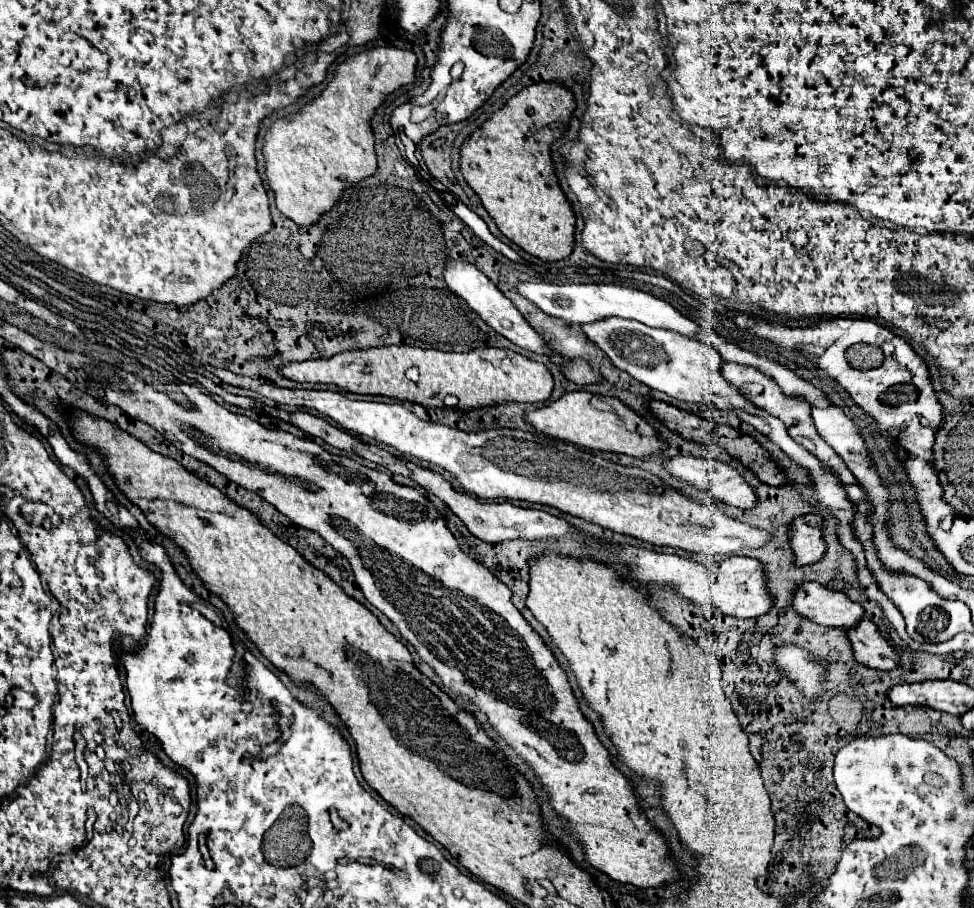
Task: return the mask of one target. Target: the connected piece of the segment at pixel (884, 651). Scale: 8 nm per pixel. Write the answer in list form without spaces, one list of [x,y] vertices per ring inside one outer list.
[[[861,620],[859,626],[853,628],[853,652],[861,664],[875,670],[895,670],[901,664],[901,656],[893,644],[871,620]]]

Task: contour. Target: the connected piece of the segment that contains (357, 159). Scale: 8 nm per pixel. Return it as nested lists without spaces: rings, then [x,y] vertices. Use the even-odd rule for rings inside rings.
[[[377,46],[347,58],[323,94],[301,112],[271,124],[263,154],[267,180],[275,190],[277,208],[293,222],[313,226],[321,214],[339,202],[343,190],[377,172],[371,118],[387,94],[415,82],[417,56],[393,46]]]

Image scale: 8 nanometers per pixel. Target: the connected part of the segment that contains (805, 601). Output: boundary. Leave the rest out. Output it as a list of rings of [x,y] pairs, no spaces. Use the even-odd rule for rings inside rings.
[[[819,582],[801,584],[793,606],[801,616],[811,618],[817,624],[843,630],[849,630],[859,618],[865,618],[865,610],[859,602],[853,602],[845,592],[829,590]]]

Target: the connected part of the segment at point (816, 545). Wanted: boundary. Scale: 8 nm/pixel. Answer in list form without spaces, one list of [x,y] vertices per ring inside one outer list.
[[[807,514],[795,518],[791,524],[789,544],[799,566],[819,562],[827,550],[827,544],[823,542],[823,516]]]

